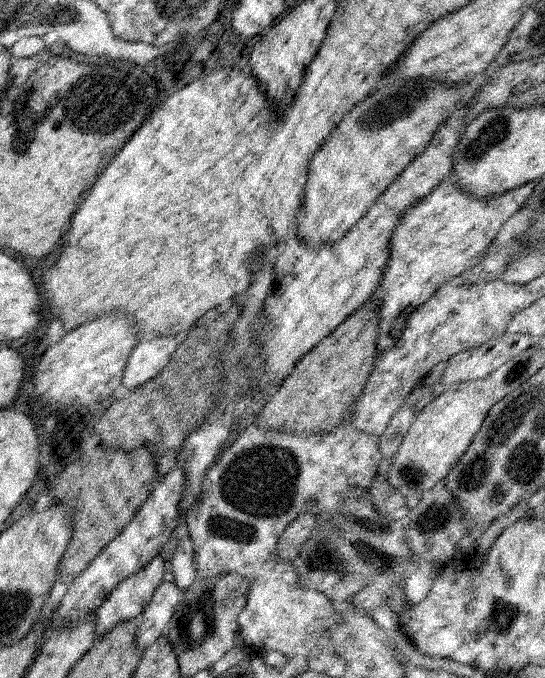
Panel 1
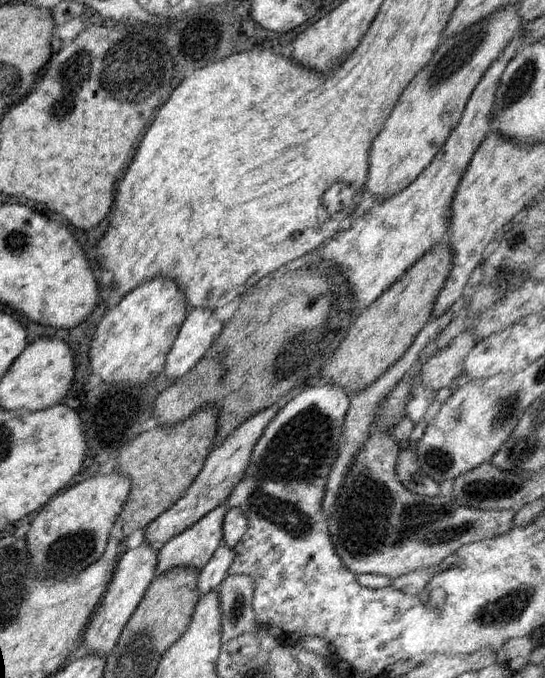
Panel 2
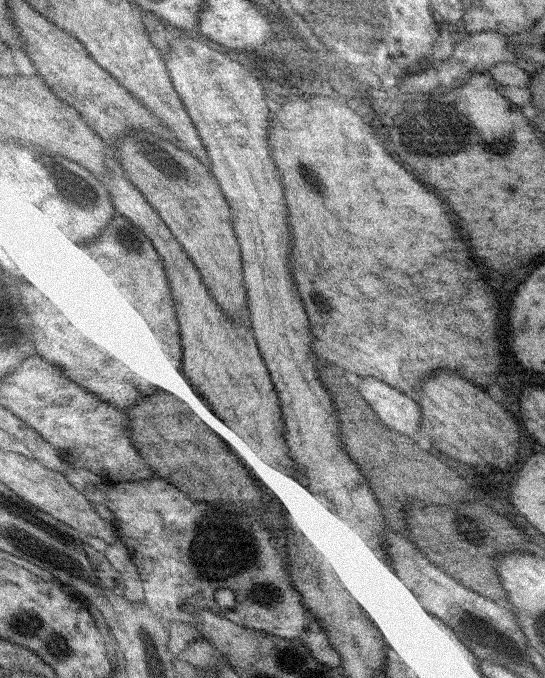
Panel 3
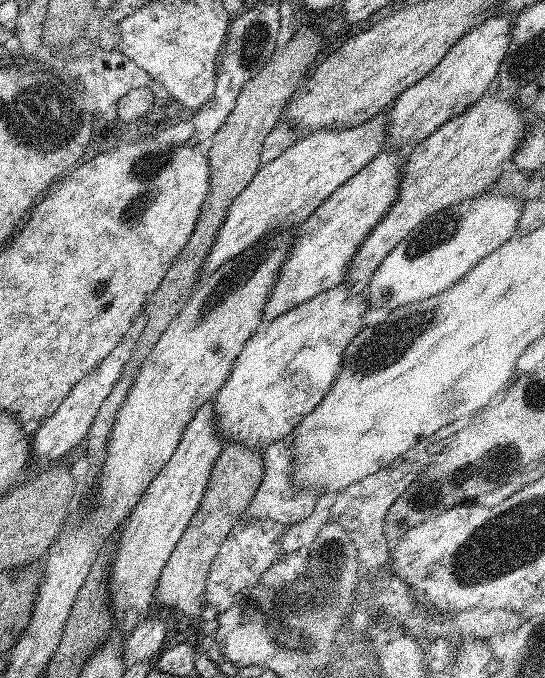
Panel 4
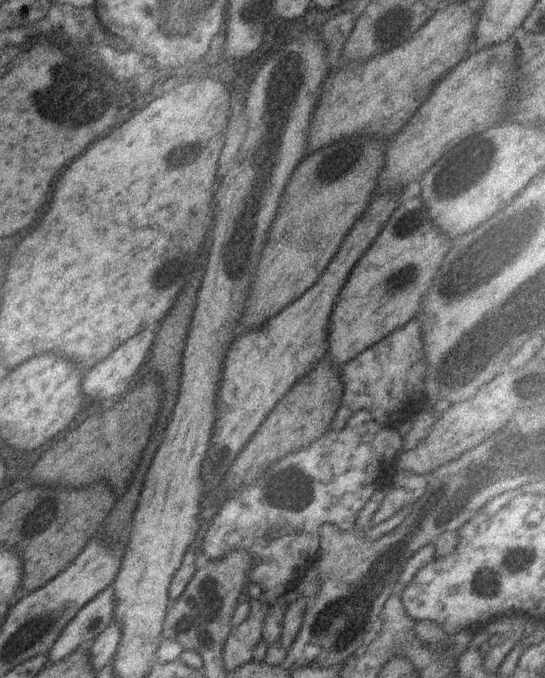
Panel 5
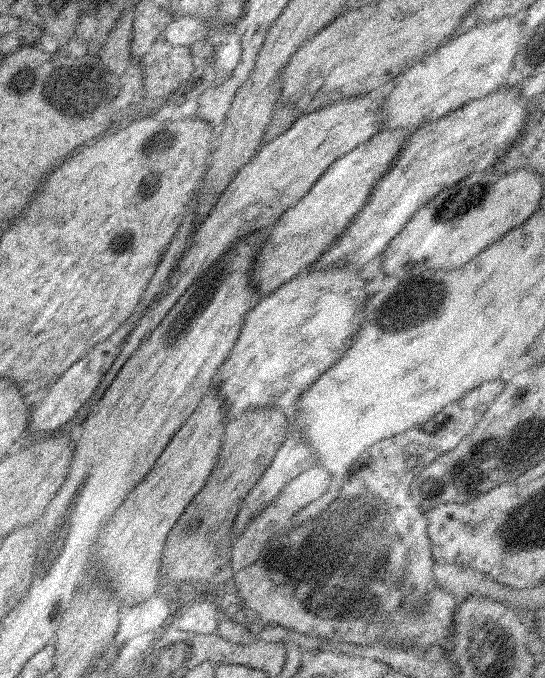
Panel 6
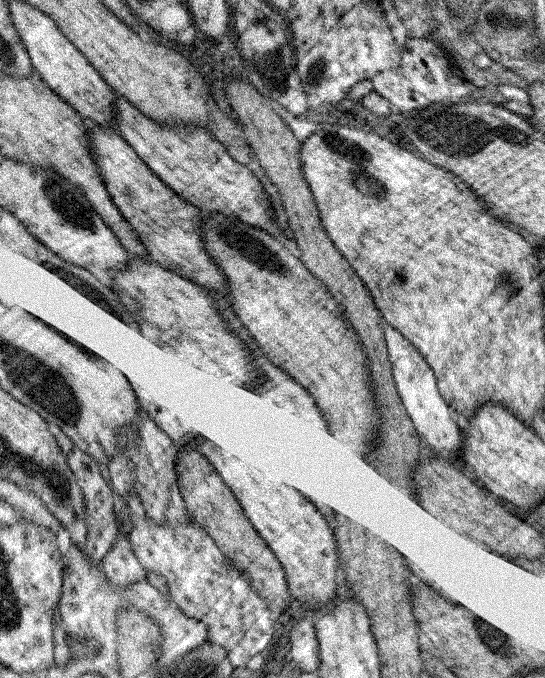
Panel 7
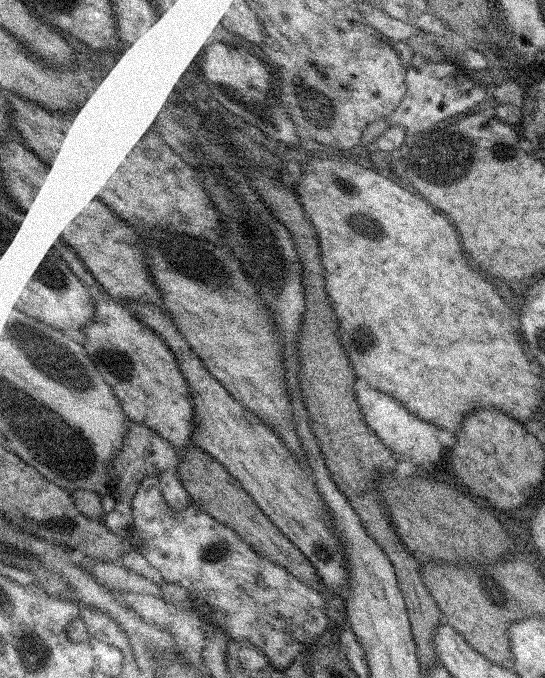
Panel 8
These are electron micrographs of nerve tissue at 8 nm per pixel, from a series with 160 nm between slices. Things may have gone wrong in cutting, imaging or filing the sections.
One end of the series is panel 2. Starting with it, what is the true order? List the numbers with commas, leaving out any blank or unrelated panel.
2, 1, 3, 5, 8, 7, 4, 6

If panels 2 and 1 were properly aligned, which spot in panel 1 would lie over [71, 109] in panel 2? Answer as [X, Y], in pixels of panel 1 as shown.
[32, 141]

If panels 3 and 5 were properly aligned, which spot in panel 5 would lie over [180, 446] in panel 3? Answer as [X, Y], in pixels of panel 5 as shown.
[326, 384]

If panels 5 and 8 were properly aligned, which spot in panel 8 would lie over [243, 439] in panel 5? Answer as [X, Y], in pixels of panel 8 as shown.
[265, 501]

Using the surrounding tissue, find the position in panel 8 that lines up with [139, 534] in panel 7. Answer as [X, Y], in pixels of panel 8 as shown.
[157, 546]

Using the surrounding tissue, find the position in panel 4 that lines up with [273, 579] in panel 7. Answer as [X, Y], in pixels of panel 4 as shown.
[189, 544]

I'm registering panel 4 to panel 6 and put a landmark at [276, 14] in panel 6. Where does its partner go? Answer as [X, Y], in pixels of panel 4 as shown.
[254, 64]

